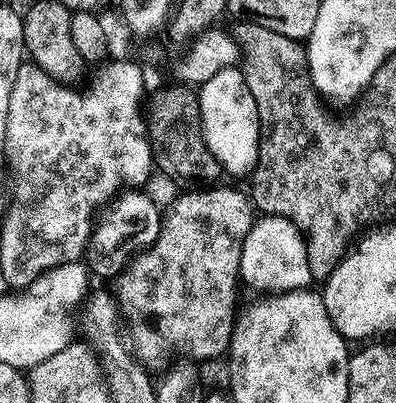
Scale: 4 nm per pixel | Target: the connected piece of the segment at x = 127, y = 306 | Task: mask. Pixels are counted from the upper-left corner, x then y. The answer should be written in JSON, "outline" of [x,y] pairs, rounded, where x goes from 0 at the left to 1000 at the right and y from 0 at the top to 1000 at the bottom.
{"outline":[[[508,464],[500,479],[467,479],[442,491],[437,511],[414,521],[391,603],[359,618],[293,690],[290,744],[303,784],[326,794],[321,826],[336,834],[333,864],[356,903],[379,918],[414,918],[437,883],[497,901],[538,896],[576,868],[578,844],[588,839],[593,779],[604,767],[598,707],[609,675],[609,600],[634,573],[644,519],[631,491],[621,481],[616,489],[604,471],[538,467],[548,464]]]}

